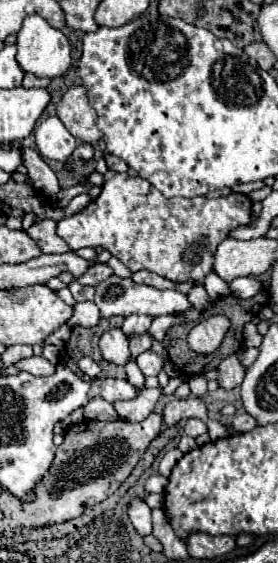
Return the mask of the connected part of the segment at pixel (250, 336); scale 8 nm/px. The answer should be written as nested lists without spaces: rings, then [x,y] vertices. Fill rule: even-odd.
[[[248,322],[244,326],[244,342],[246,342],[246,346],[258,346],[262,342],[262,336],[256,332],[256,324]]]

